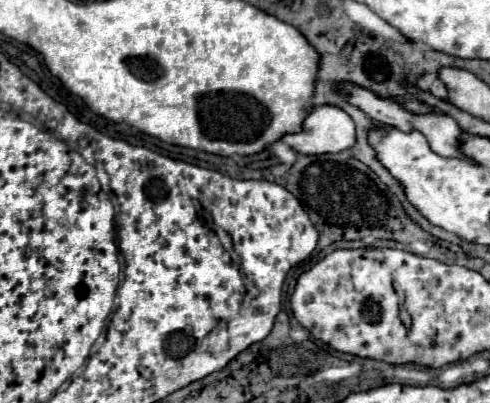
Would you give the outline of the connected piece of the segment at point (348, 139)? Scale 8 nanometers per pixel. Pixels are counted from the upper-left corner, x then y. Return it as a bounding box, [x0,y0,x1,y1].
[283,106,355,154]

